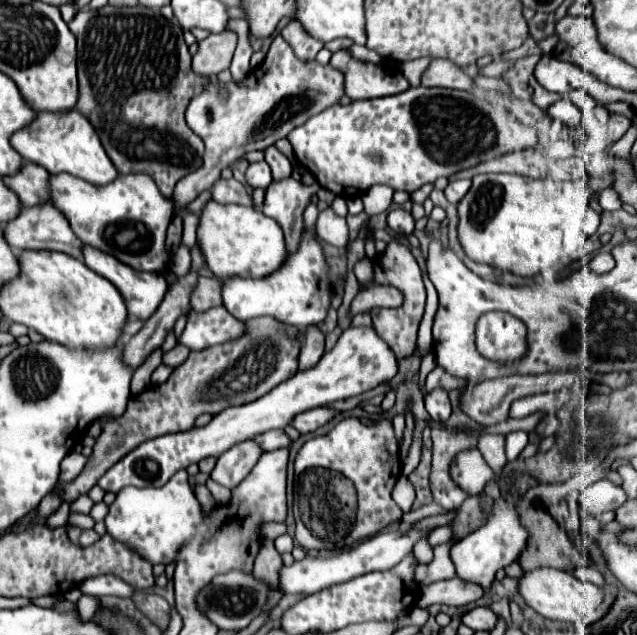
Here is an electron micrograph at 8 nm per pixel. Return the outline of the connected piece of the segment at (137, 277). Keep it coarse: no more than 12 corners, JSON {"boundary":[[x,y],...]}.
{"boundary":[[84,247],[84,263],[122,293],[128,313],[146,321],[168,283],[112,255]]}

